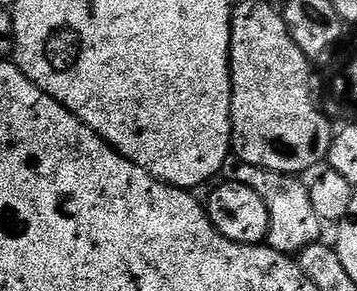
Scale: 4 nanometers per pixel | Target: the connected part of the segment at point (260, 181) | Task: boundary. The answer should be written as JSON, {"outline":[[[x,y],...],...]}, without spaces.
{"outline":[[[234,154],[227,155],[220,176],[223,181],[252,188],[268,205],[270,224],[266,244],[274,251],[294,256],[301,253],[304,247],[317,245],[323,239],[321,236],[324,224],[316,216],[315,209],[312,207],[309,187],[305,181],[302,183],[302,180],[297,177],[272,173],[270,170],[248,165]]]}

